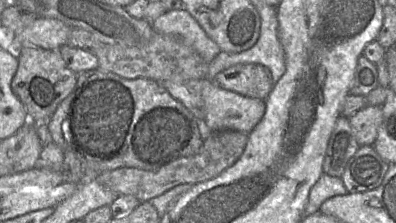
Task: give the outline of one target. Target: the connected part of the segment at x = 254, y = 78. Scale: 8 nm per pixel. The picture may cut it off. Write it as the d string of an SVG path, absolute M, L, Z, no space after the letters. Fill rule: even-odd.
M258 63L232 65L217 73L213 81L226 90L264 100L274 87L270 70Z

